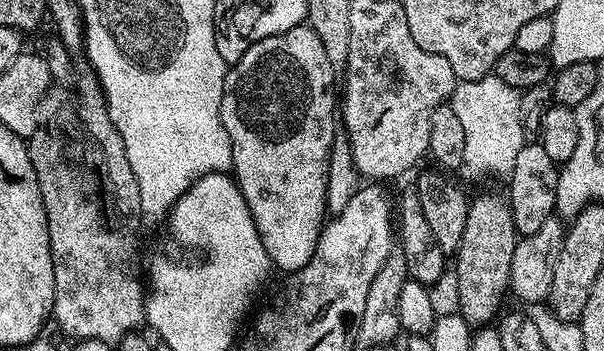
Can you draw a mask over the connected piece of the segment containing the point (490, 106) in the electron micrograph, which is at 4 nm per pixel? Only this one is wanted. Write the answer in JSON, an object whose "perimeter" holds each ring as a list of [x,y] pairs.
{"perimeter":[[[488,75],[476,81],[459,81],[450,105],[457,111],[457,119],[465,130],[464,166],[479,173],[492,173],[495,177],[510,178],[513,163],[525,144],[519,114],[520,90],[514,89],[497,76]]]}

